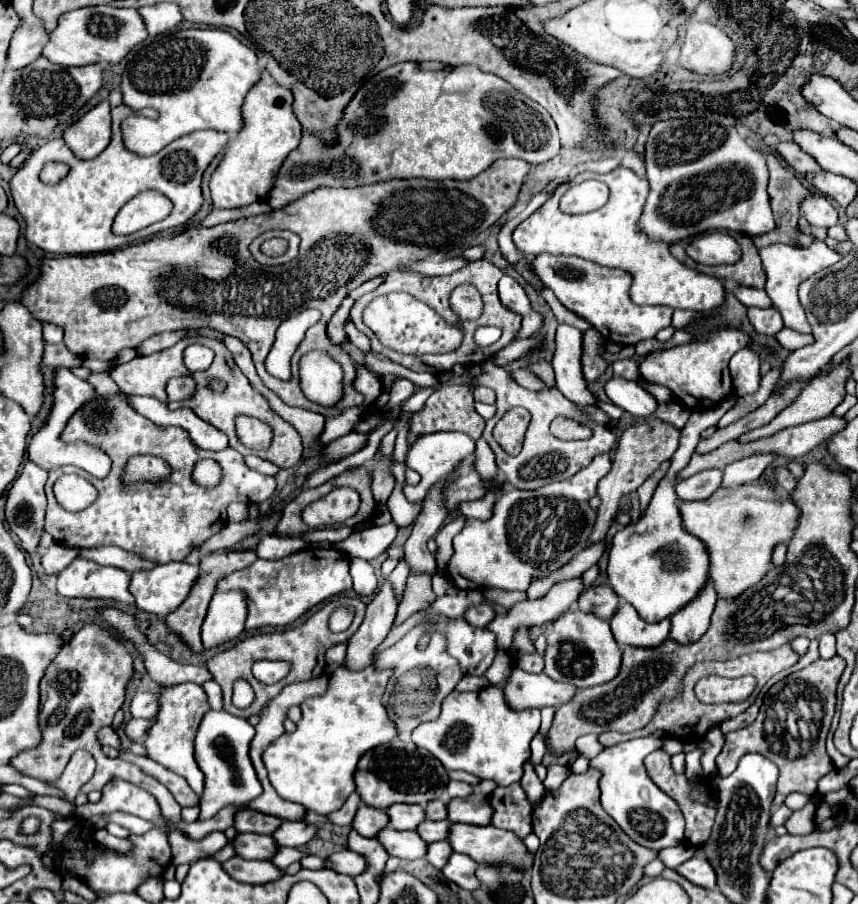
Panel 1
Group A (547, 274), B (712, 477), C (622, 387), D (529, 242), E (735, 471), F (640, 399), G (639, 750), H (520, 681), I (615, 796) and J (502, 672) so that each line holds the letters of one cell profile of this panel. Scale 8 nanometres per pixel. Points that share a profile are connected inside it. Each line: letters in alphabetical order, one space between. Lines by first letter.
A
B
C F
D
E
G I
H
J

